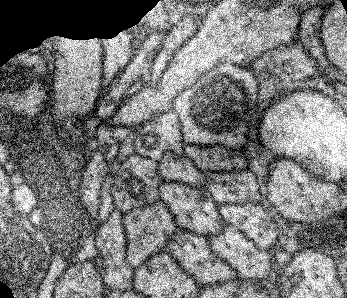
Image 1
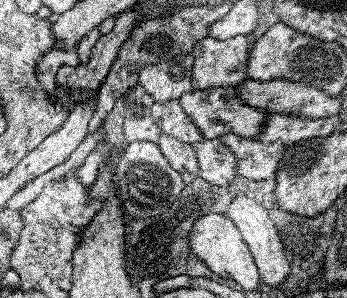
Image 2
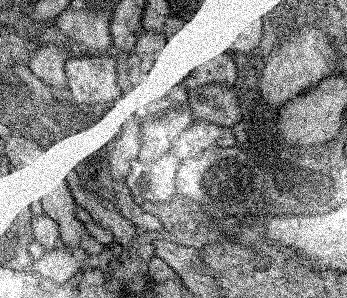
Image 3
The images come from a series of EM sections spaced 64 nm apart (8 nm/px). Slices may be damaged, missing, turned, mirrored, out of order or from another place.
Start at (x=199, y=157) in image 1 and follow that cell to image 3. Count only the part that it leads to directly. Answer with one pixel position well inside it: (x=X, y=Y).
(x=204, y=135)

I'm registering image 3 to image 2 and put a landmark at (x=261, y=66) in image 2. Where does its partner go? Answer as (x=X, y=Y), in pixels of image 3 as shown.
(x=96, y=44)

